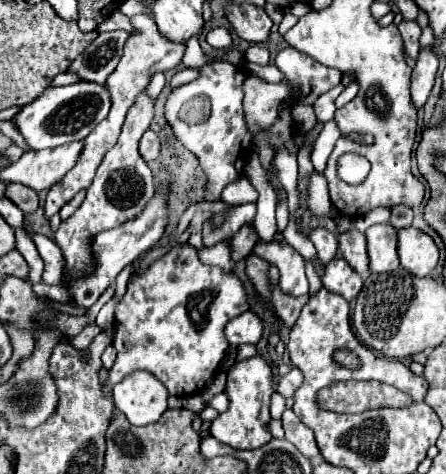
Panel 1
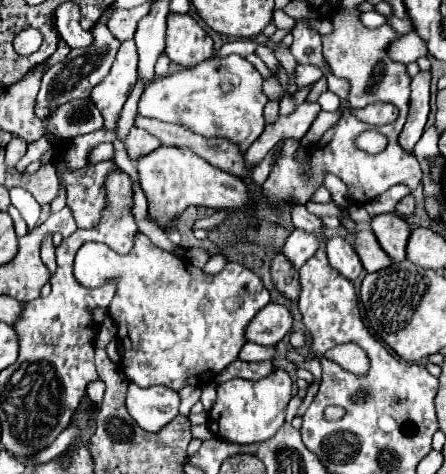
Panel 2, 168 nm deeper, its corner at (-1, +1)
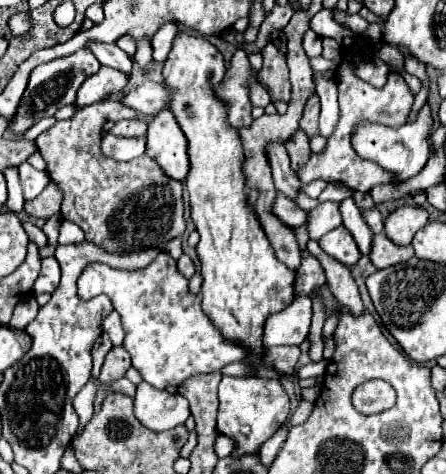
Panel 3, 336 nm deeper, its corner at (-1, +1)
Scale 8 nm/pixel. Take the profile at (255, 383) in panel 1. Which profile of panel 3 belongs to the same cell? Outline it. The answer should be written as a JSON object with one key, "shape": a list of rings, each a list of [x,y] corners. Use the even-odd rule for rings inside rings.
{"shape":[[[223,376],[223,380],[219,382],[219,412],[217,412],[217,430],[229,438],[233,438],[237,442],[237,448],[233,452],[235,456],[243,456],[249,452],[259,452],[259,446],[269,440],[281,426],[283,422],[287,422],[289,418],[289,396],[285,392],[285,388],[281,386],[279,380],[265,380],[265,378],[231,378],[231,376]],[[249,426],[249,434],[243,434],[243,428]]]}

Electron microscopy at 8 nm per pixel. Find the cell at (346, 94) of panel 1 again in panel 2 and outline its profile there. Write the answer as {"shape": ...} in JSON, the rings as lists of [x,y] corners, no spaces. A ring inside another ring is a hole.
{"shape":[[[329,90],[319,96],[319,104],[321,104],[321,108],[327,110],[327,112],[339,110],[339,98],[337,98],[337,94],[333,94],[333,92],[329,92]]]}

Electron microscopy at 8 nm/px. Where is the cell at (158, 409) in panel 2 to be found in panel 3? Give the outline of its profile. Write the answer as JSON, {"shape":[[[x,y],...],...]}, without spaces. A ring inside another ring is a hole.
{"shape":[[[141,382],[135,392],[135,416],[145,428],[165,432],[189,418],[189,404],[181,394],[155,390],[147,382]]]}

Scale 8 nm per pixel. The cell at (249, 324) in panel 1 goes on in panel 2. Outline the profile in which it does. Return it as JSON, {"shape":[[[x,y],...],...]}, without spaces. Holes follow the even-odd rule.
{"shape":[[[267,304],[247,328],[247,340],[261,346],[275,346],[293,328],[293,314],[281,304]]]}

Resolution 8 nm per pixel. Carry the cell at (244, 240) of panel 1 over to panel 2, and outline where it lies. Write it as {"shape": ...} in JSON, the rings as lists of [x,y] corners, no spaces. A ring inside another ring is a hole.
{"shape":[[[215,254],[215,256],[211,256],[207,260],[207,264],[203,266],[203,272],[209,274],[209,276],[215,276],[215,274],[219,274],[225,268],[225,264],[227,264],[227,258],[223,254]]]}

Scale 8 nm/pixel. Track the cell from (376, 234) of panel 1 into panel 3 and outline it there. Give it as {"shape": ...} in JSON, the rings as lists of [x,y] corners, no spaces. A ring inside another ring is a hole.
{"shape":[[[401,206],[385,218],[385,236],[399,246],[409,246],[415,232],[425,224],[427,212],[421,206]]]}

